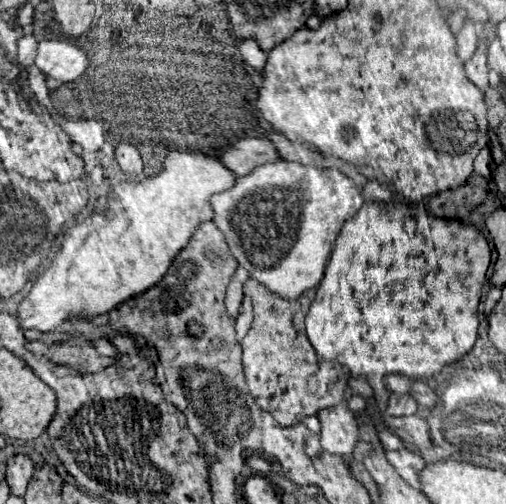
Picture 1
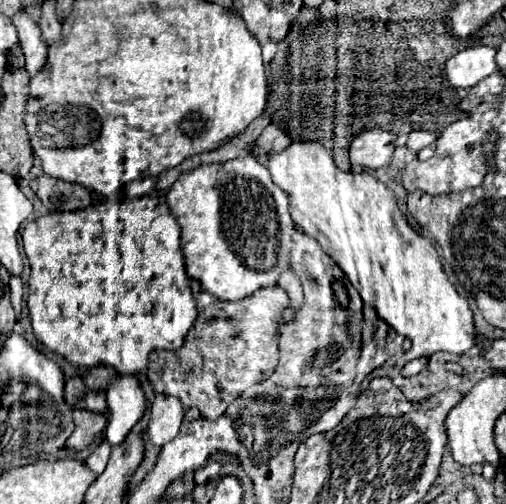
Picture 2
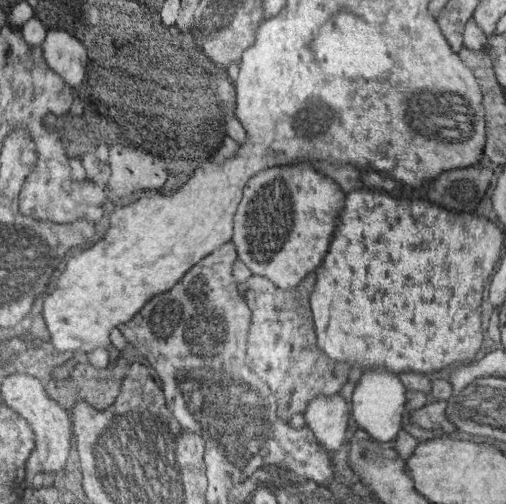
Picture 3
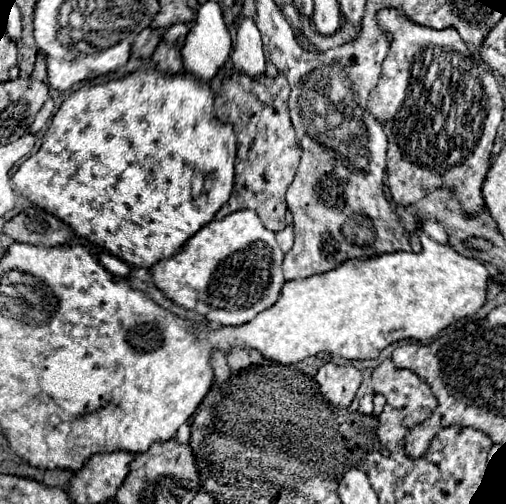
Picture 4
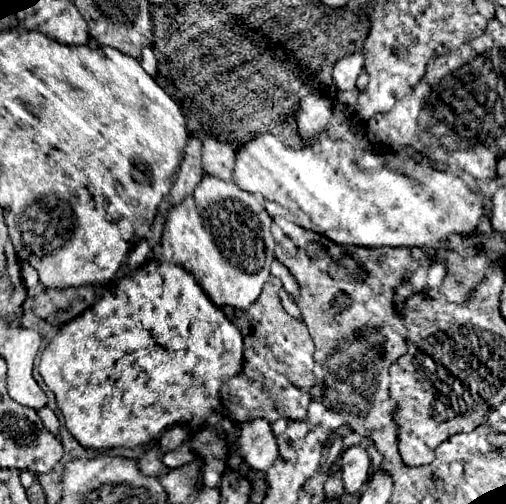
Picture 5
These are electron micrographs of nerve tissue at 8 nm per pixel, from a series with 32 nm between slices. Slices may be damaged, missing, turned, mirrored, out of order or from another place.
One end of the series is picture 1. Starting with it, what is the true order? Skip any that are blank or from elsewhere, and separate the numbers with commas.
1, 5, 2, 4, 3

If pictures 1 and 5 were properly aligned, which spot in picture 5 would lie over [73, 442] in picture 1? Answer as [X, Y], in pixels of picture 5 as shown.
[500, 357]

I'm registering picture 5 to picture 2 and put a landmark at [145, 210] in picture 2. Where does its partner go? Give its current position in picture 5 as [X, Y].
[151, 277]

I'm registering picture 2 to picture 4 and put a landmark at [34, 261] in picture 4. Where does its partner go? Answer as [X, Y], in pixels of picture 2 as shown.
[65, 163]

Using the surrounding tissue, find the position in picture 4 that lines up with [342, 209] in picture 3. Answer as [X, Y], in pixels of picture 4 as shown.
[158, 258]

